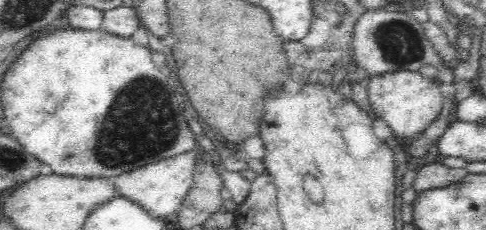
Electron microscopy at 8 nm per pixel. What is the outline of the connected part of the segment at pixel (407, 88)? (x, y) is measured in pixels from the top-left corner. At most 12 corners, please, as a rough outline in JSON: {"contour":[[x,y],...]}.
{"contour":[[417,71],[373,76],[368,101],[401,141],[441,114],[436,79]]}

